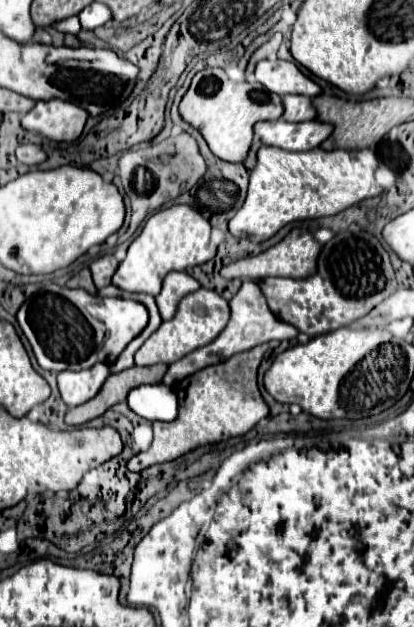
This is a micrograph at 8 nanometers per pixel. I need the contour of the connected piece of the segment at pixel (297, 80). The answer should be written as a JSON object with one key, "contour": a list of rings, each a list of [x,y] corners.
{"contour":[[[281,59],[259,61],[259,65],[255,69],[255,77],[269,91],[273,91],[281,97],[285,97],[289,93],[315,97],[321,93],[321,87],[315,81],[311,81],[309,77],[305,77],[299,71],[299,67],[291,61],[281,61]]]}

